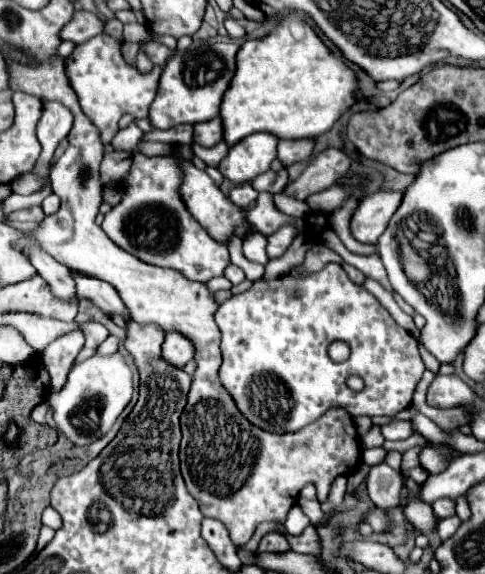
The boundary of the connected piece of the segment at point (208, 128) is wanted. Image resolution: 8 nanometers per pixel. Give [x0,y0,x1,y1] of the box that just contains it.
[195,118,223,146]

